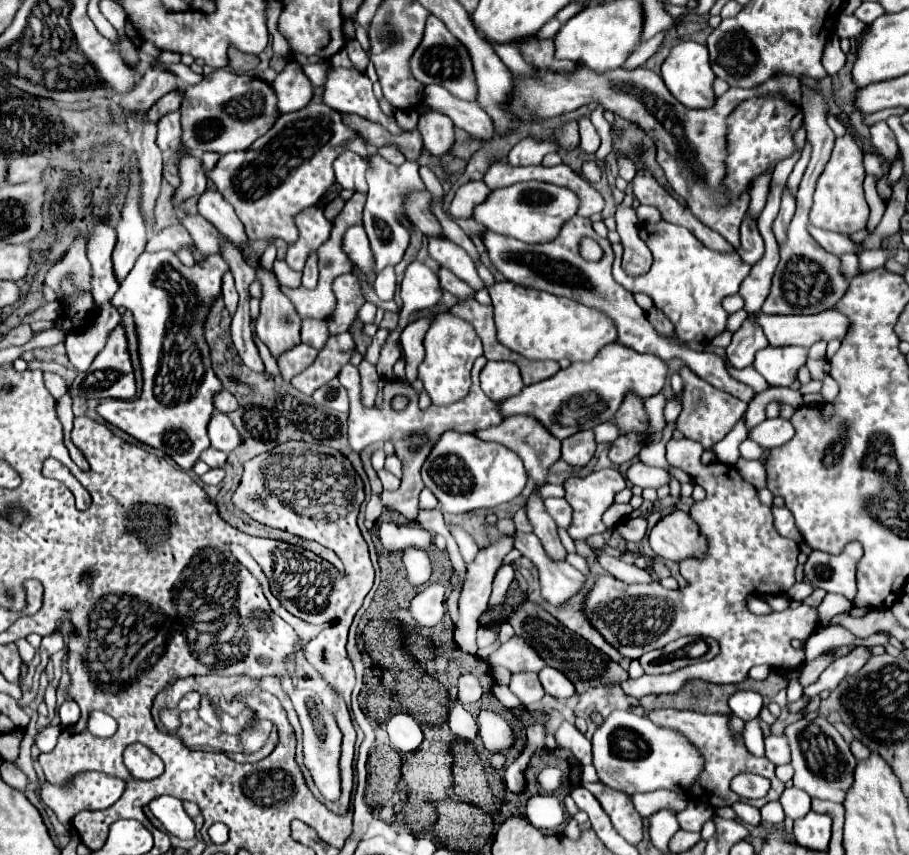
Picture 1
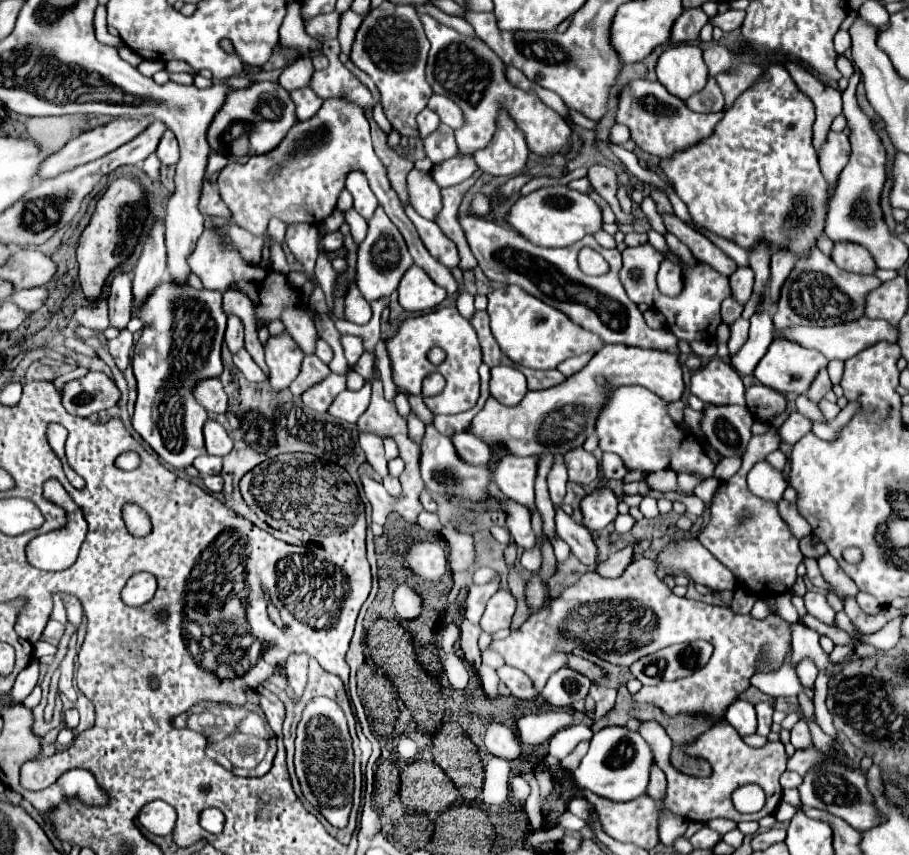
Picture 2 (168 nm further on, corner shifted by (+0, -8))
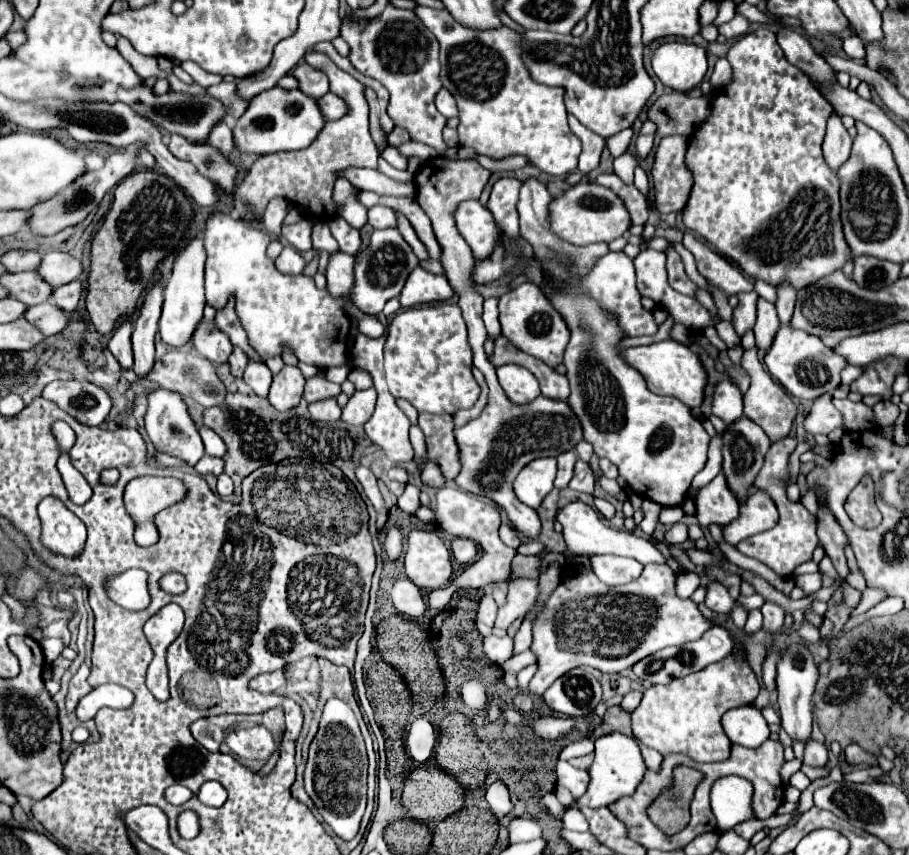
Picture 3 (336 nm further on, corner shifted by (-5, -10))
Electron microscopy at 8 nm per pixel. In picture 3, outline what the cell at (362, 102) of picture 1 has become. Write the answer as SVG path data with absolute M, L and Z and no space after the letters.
M308 62L298 64L292 70L292 76L298 80L298 88L308 96L320 98L320 96L324 96L329 92L329 81L326 74L316 70L316 68L312 68Z

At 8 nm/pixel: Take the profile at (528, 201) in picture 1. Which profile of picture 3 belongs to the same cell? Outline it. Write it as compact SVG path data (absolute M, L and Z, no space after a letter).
M580 182L572 186L560 198L554 198L550 204L550 222L552 230L566 242L574 246L586 246L592 242L612 242L632 226L624 202L608 188L594 182Z

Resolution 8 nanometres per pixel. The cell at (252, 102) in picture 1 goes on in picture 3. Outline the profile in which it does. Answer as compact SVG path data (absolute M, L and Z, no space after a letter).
M274 86L252 98L248 110L236 124L234 142L240 152L254 152L260 156L270 152L302 150L312 144L312 138L318 136L324 124L326 120L316 104L316 98L310 98L300 90L284 90L280 86Z

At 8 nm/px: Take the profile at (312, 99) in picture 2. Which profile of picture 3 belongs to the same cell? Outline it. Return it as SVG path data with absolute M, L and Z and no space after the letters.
M328 92L326 96L322 96L320 100L318 100L318 106L320 106L320 110L322 110L322 114L326 116L326 120L338 120L338 118L342 118L344 114L346 114L346 104L344 104L344 100L338 100L332 92Z

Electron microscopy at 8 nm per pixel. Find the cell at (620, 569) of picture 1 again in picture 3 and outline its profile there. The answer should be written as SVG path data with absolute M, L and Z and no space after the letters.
M568 450L568 452L558 456L558 476L556 476L556 482L554 482L554 486L558 490L564 490L568 486L568 482L572 480L574 464L576 464L576 452L574 450Z

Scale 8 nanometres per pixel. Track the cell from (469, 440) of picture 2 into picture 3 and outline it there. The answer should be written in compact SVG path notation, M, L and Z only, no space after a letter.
M422 412L418 416L418 426L426 436L428 460L440 464L440 470L444 470L446 480L454 480L460 472L460 462L458 462L458 446L452 434L454 430L452 416L448 416L446 424L446 416Z

